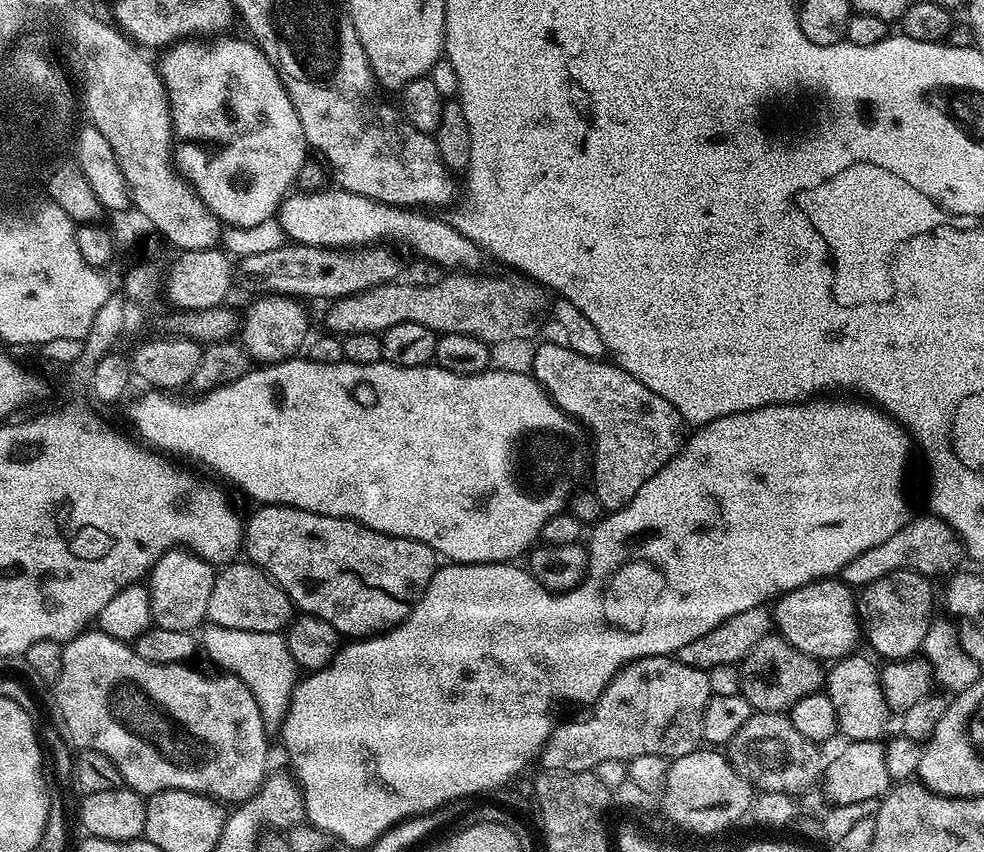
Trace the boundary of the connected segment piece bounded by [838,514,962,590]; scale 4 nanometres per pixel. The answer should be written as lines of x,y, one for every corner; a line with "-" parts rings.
925,514
917,518
909,519
898,534
890,534
886,542
878,542
878,546
870,546
858,558
846,562
838,573
839,579
853,589
859,590
874,582
878,578
886,578
892,572
919,572
920,575
935,578
939,572
951,573
959,569
960,556
962,560
962,542
944,520
936,516

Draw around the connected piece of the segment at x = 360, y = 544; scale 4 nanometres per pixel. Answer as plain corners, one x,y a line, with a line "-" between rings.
269,504
257,509
242,528
242,548
247,559
275,581
301,613
322,618
337,633
345,632
348,638
367,638
402,623
436,573
438,554
417,540
388,536
356,520
323,516
305,508

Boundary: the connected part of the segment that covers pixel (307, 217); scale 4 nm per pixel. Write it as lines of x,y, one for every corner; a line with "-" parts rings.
333,187
333,192
296,192
284,196
277,213
276,221
280,225
285,237
293,243
310,245
313,248
327,250
352,250
374,246
376,242
390,242
400,244
416,253
419,259
428,260
444,270
459,270
461,273
475,273
475,268
480,268
486,261
485,253
478,245
460,233
460,229
448,223
422,214
406,206
379,203
365,196
359,196
353,192
346,192
343,188

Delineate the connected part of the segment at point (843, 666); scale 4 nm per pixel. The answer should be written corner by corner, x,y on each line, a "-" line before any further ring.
849,654
841,656
827,669
826,691
836,715
836,727
845,741
880,740
890,713
882,694
877,665
872,665
864,656

